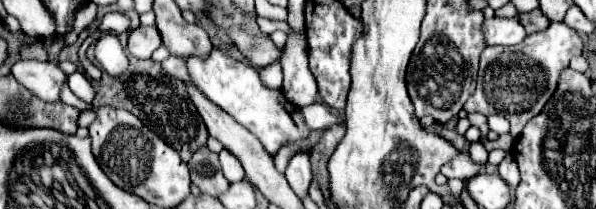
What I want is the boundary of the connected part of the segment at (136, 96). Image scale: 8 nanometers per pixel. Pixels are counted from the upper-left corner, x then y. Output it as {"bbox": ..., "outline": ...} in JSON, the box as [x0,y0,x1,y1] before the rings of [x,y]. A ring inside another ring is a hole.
{"bbox":[93,60,207,162],"outline":[[[133,60],[129,64],[129,74],[115,78],[103,72],[101,80],[95,84],[95,100],[93,106],[111,106],[111,108],[125,108],[135,114],[149,130],[157,132],[161,140],[165,140],[171,148],[175,148],[183,162],[187,162],[193,152],[207,142],[207,128],[189,100],[189,92],[185,84],[177,84],[167,72],[161,68],[159,62],[153,60]]]}

